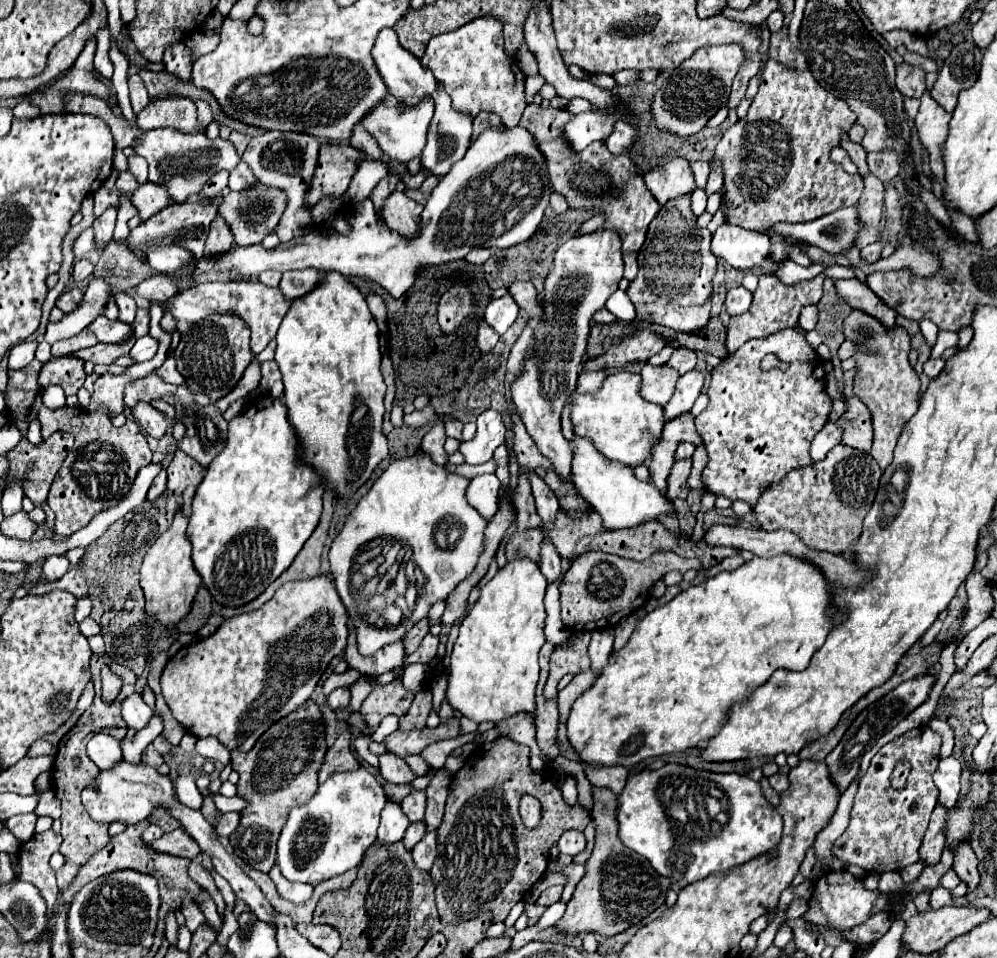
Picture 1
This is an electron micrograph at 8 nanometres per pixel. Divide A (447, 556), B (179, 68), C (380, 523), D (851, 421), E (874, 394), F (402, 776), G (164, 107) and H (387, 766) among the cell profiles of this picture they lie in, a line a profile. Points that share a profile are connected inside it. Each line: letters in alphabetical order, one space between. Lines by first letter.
A C
B
D
E
F H
G

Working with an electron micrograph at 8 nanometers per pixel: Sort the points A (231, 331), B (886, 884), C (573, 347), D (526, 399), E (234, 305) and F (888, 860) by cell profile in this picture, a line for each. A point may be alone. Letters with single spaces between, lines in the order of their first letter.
A
B
C D
E
F

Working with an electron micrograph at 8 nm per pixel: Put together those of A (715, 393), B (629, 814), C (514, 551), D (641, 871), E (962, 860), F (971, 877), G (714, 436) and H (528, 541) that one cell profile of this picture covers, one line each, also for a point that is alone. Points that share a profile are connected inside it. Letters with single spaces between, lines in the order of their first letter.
A G
B
C H
D
E F

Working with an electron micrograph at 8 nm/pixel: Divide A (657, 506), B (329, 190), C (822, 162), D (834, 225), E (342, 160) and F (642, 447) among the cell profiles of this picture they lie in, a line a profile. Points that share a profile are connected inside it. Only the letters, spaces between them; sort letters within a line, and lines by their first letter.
A
B E
C
D
F

